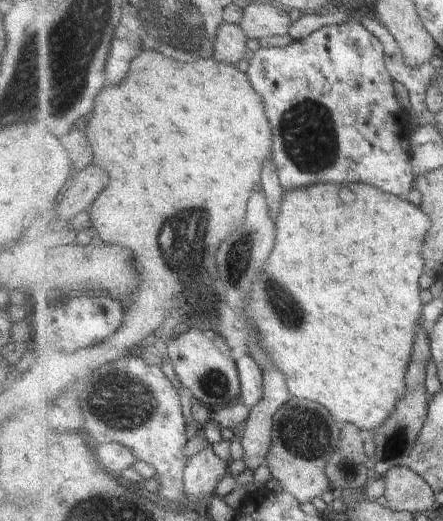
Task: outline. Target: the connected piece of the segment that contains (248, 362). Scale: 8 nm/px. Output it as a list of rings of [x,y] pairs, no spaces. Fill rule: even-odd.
[[[250,355],[240,358],[238,366],[243,382],[242,398],[247,406],[254,407],[264,399],[265,372],[261,370],[261,364]]]

